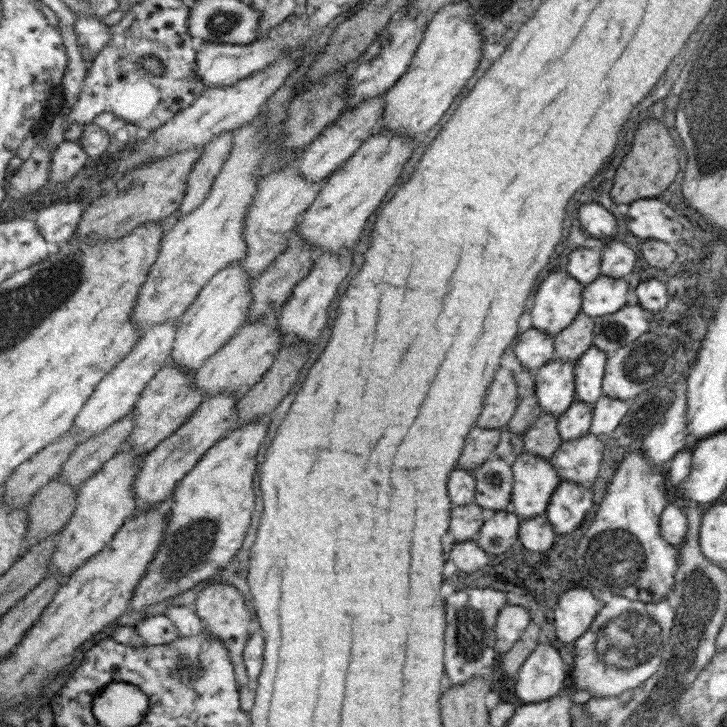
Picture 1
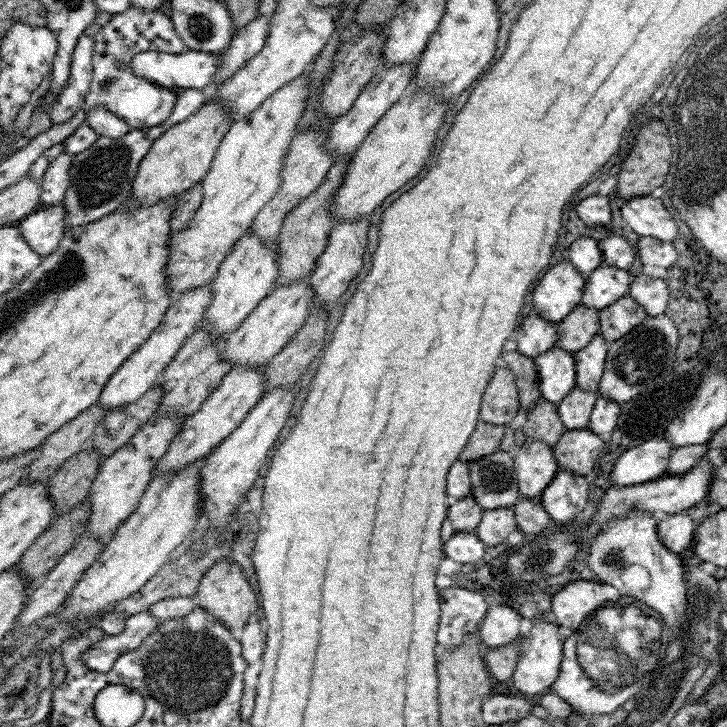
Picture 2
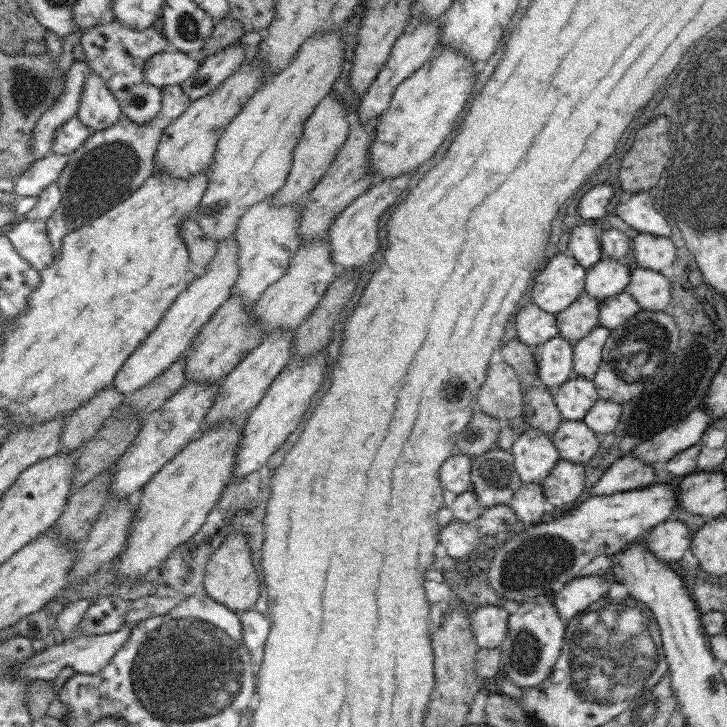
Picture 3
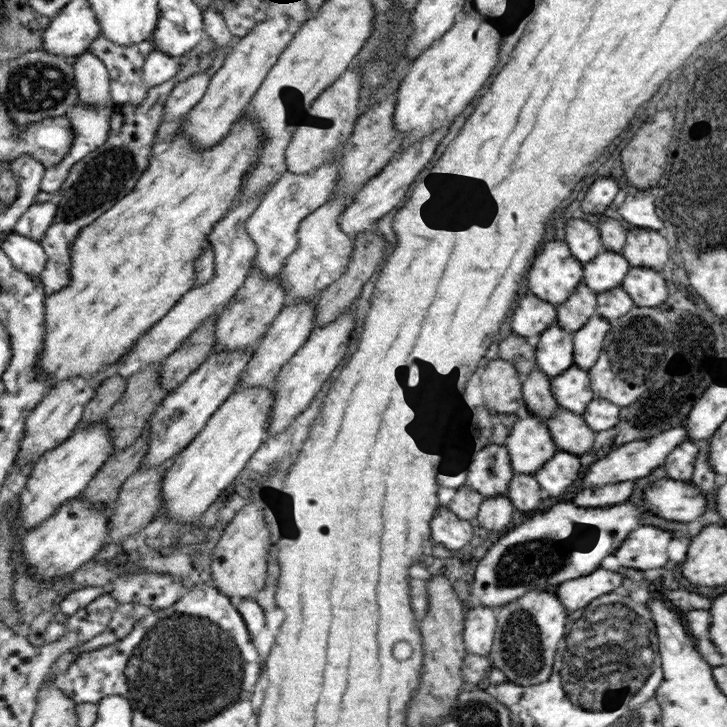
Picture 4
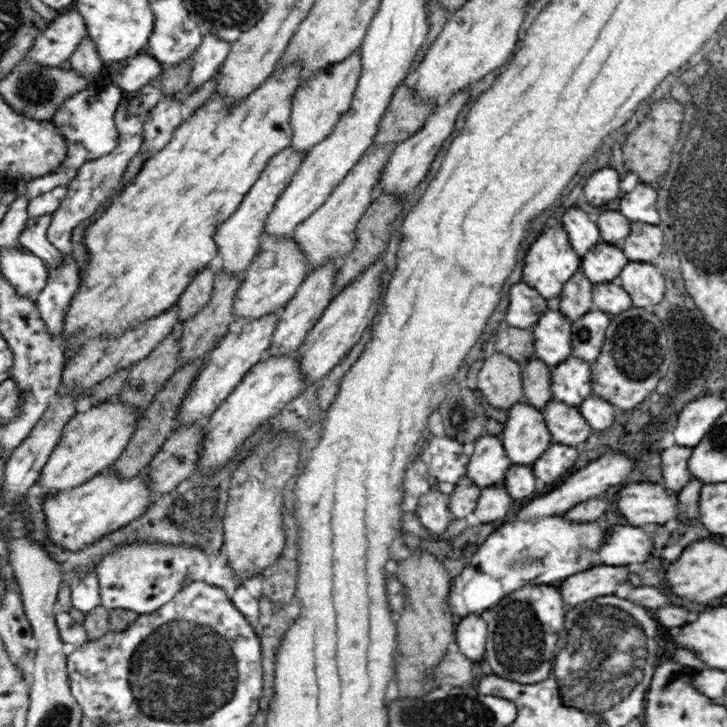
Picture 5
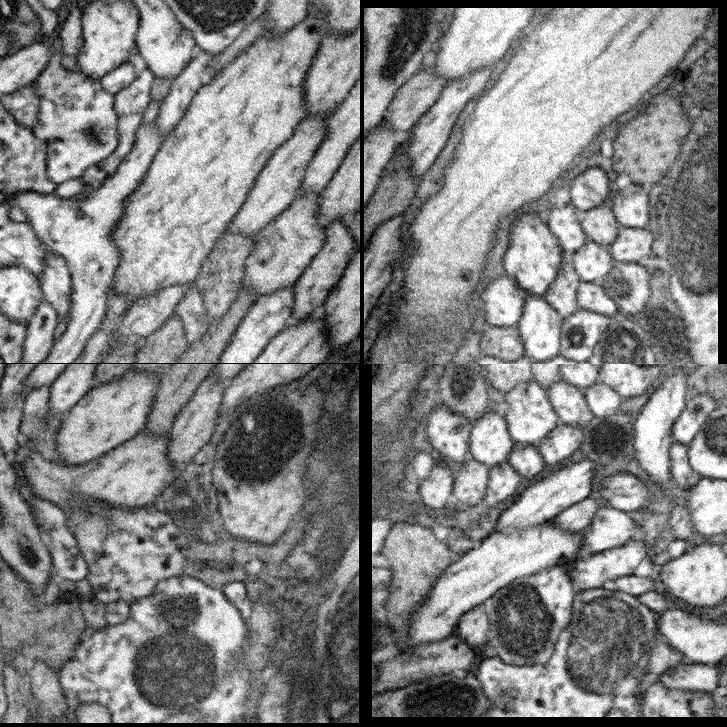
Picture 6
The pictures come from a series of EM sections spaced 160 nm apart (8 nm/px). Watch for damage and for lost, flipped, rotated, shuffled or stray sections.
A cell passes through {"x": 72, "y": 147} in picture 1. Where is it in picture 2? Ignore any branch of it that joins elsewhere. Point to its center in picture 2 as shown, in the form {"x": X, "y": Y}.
{"x": 55, "y": 187}

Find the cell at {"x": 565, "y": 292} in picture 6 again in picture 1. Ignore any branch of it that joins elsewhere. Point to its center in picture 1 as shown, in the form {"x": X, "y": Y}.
{"x": 569, "y": 346}

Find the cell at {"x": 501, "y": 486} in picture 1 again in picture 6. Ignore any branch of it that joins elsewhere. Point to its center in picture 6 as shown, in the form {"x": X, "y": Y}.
{"x": 489, "y": 443}

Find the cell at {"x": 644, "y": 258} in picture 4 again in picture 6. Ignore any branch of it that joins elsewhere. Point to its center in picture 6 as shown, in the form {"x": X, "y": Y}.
{"x": 631, "y": 245}

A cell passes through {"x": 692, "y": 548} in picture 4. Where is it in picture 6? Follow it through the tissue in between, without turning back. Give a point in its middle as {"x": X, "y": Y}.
{"x": 701, "y": 577}

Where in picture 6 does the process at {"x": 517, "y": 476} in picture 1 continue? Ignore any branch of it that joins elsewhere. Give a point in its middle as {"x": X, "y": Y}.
{"x": 529, "y": 417}

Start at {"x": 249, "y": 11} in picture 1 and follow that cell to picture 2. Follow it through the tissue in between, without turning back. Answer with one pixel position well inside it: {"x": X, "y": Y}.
{"x": 204, "y": 24}

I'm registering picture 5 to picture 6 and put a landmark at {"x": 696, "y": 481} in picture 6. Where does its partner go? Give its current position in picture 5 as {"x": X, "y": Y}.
{"x": 688, "y": 491}

